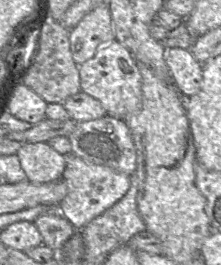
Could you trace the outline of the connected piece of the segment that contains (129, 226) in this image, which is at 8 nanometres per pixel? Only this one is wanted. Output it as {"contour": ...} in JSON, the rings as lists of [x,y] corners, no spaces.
{"contour":[[[135,172],[130,176],[131,185],[127,193],[117,201],[112,207],[108,208],[105,212],[115,219],[117,234],[119,236],[120,245],[128,244],[129,240],[137,233],[146,230],[146,225],[140,216],[137,208],[137,192],[138,192],[138,176]]]}

